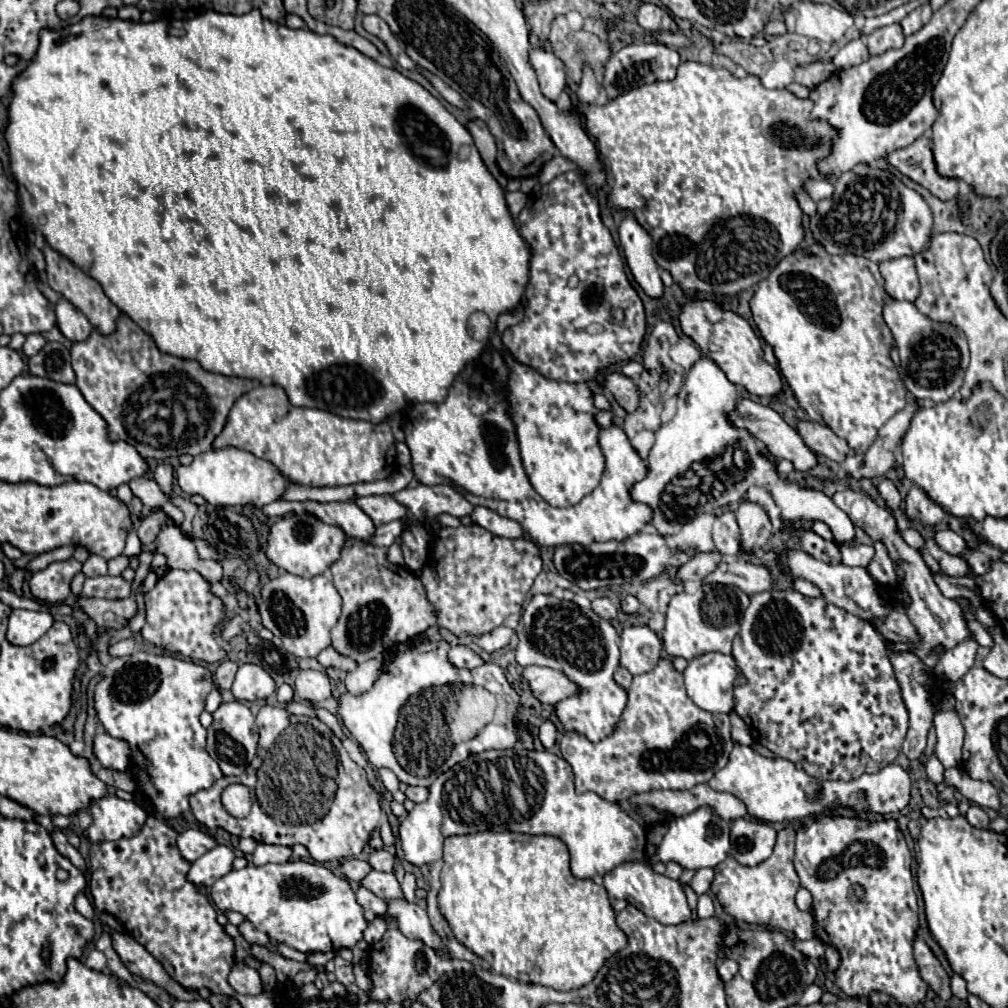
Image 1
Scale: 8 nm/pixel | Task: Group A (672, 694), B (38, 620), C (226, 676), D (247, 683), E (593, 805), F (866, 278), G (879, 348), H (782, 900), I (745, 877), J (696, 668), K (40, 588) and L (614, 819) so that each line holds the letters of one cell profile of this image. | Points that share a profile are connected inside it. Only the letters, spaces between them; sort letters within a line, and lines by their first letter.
A
B
C
D
E L
F G
H I
J
K

